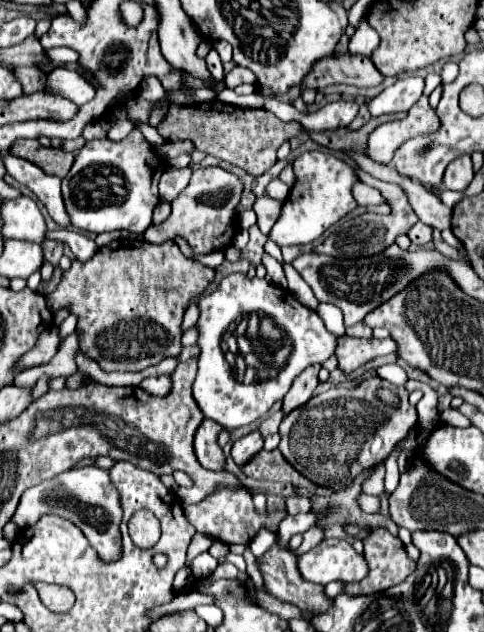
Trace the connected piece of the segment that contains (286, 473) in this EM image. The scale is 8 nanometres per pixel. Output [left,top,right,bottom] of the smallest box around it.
[241,449,331,495]

